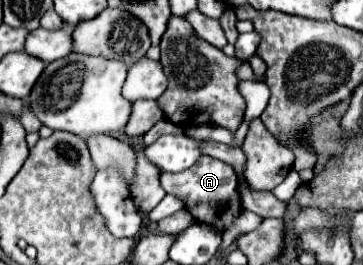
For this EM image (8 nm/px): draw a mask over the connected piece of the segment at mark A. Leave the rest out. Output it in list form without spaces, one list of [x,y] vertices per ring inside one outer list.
[[[212,156],[200,158],[200,162],[196,166],[182,170],[178,174],[164,172],[162,174],[162,186],[168,194],[182,198],[186,208],[192,212],[192,216],[196,220],[212,224],[220,230],[226,230],[232,224],[234,214],[238,214],[242,208],[240,196],[238,196],[238,182],[236,182],[236,174],[234,174],[232,166],[222,162],[222,160],[216,160]]]

